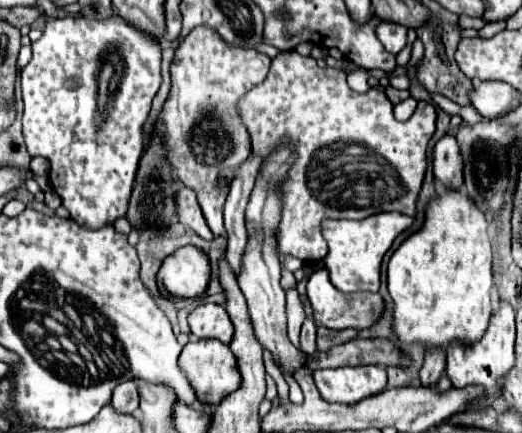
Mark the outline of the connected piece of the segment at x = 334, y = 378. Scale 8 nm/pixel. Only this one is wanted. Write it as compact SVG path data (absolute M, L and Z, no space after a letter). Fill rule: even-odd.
M342 366L314 372L314 382L326 402L354 404L386 388L384 366Z

